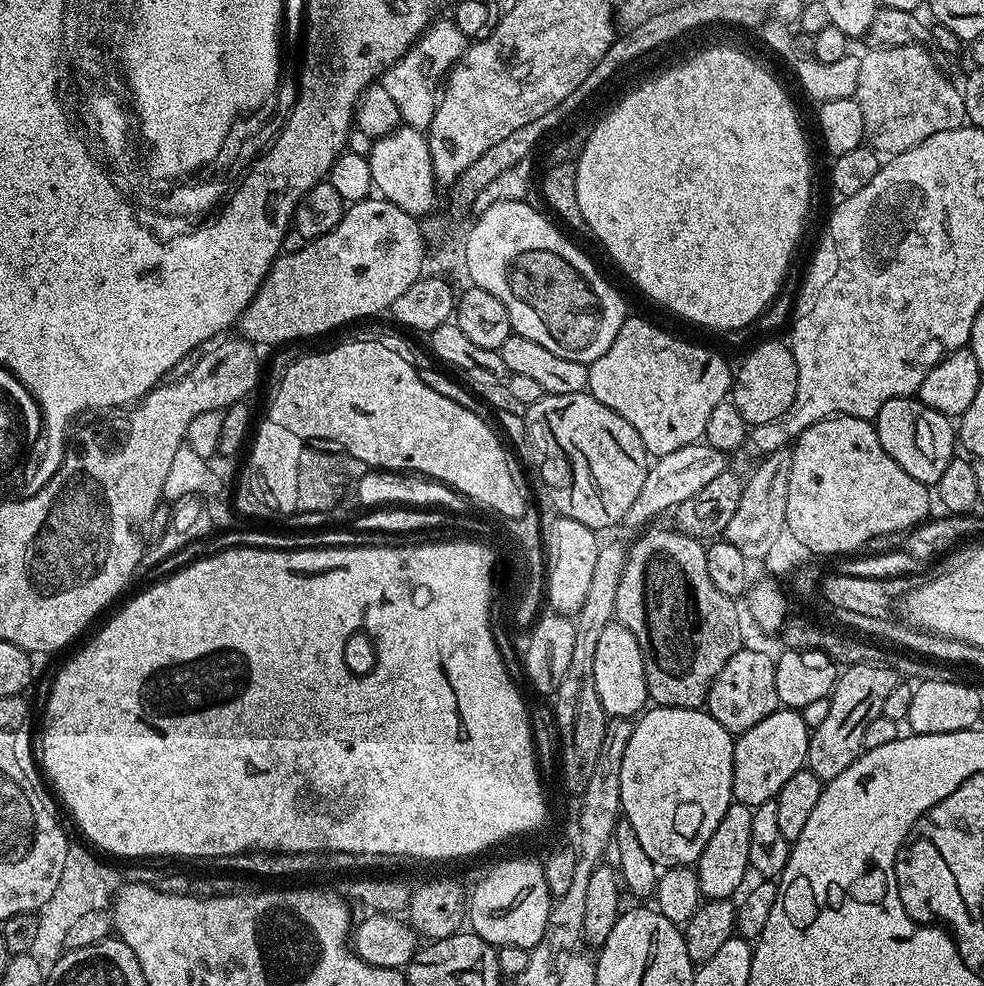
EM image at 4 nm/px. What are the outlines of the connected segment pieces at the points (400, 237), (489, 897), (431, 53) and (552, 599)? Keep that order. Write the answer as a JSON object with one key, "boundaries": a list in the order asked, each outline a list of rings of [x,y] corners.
{"boundaries":[[[[383,198],[349,203],[342,222],[330,234],[272,261],[256,297],[239,318],[243,338],[256,346],[288,344],[391,309],[394,298],[420,279],[426,236],[416,224],[417,217]]],[[[520,856],[517,860],[504,860],[494,865],[477,882],[476,889],[471,889],[467,897],[466,920],[471,931],[490,945],[531,950],[546,930],[553,903],[554,897],[546,886],[543,863]]],[[[444,19],[433,20],[427,30],[416,39],[416,43],[409,48],[407,54],[398,62],[394,62],[394,66],[387,68],[378,81],[390,93],[390,98],[394,98],[401,121],[419,130],[426,130],[431,126],[431,120],[436,113],[438,93],[448,73],[452,71],[453,64],[457,64],[464,57],[470,43],[454,19]]],[[[552,514],[545,522],[542,548],[546,553],[546,604],[553,613],[576,614],[585,601],[598,549],[596,536],[593,528],[574,522],[574,518]]]]}

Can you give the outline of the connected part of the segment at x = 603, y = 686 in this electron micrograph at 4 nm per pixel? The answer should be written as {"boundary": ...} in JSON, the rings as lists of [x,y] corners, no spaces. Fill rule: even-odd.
{"boundary":[[[611,622],[599,635],[594,655],[594,681],[608,718],[632,718],[645,711],[649,699],[642,650],[638,638],[634,638],[625,624]]]}

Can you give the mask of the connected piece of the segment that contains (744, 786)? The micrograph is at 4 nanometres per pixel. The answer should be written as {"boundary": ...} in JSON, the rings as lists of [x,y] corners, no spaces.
{"boundary":[[[783,706],[770,714],[770,718],[762,718],[758,726],[750,726],[750,730],[739,733],[734,740],[733,801],[754,809],[767,800],[775,800],[788,779],[807,765],[809,735],[803,715]]]}

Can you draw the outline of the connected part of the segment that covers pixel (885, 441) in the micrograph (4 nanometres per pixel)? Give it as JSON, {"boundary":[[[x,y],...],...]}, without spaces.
{"boundary":[[[894,398],[888,400],[882,410],[878,410],[875,418],[876,433],[890,458],[910,474],[918,482],[935,486],[946,471],[946,466],[954,458],[952,451],[957,451],[958,436],[954,424],[949,417],[938,414],[938,410],[930,410],[919,398]]]}

